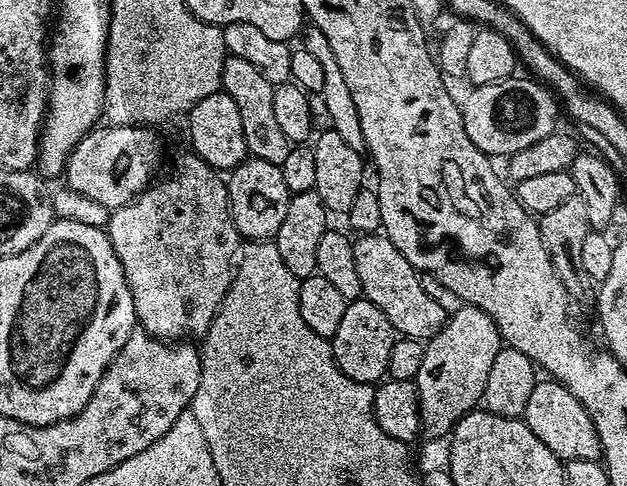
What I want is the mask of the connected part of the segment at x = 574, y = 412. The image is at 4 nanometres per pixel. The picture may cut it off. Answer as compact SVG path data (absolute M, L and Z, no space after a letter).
M537 379L528 396L523 420L531 431L545 444L559 460L564 463L571 459L591 459L601 461L601 444L595 431L595 423L591 423L591 415L583 407L565 385L552 379Z

